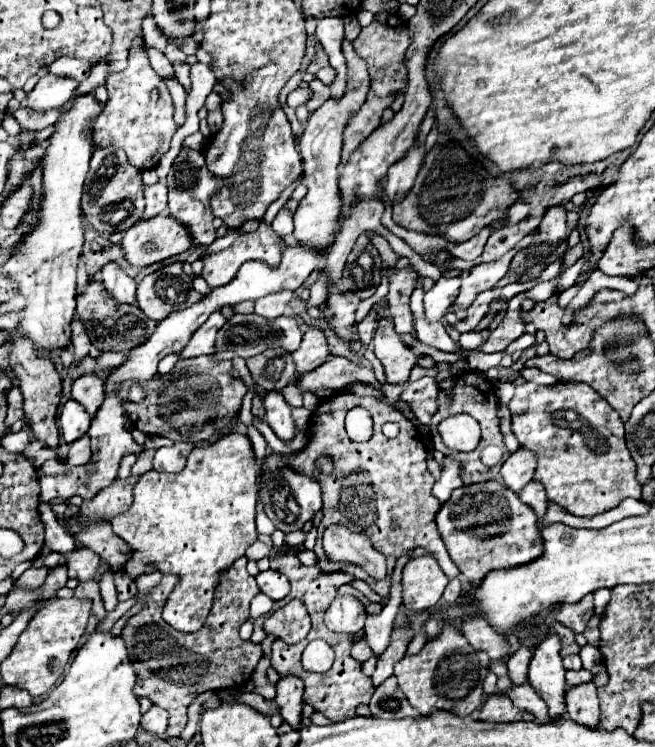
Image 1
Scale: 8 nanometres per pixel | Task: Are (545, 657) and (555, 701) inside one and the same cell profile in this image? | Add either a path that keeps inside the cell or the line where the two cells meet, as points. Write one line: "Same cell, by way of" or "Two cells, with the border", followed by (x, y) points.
Same cell, by way of (545, 680)

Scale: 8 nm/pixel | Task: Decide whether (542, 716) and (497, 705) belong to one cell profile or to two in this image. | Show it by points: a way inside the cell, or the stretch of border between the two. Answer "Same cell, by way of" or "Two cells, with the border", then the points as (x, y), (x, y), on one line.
Two cells, with the border (496, 692), (498, 694), (507, 696), (514, 703), (514, 706), (524, 709), (526, 710), (526, 712), (531, 712), (535, 716), (535, 721)

